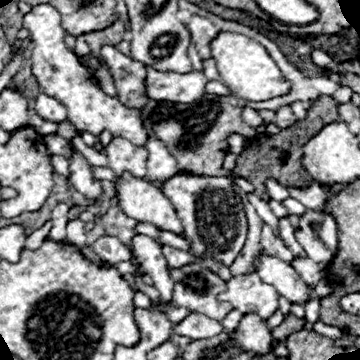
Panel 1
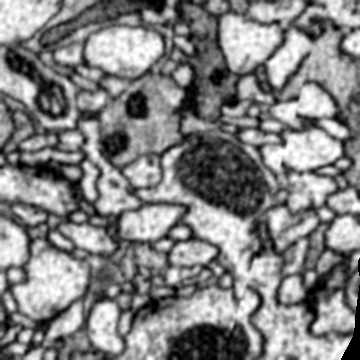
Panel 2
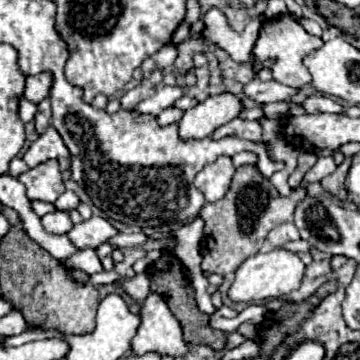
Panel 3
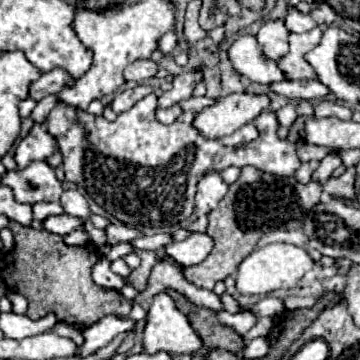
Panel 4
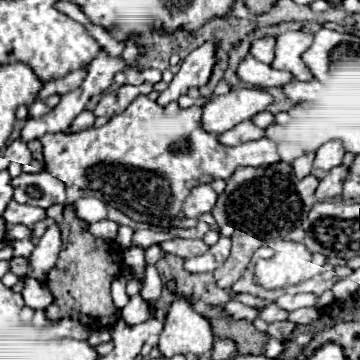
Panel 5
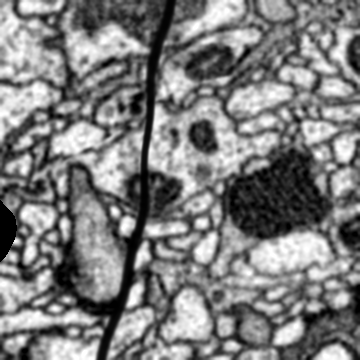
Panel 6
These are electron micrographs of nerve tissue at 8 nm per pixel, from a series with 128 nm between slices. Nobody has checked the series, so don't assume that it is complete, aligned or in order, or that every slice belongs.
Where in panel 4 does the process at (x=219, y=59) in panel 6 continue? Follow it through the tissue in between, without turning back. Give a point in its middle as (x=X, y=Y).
(x=184, y=84)

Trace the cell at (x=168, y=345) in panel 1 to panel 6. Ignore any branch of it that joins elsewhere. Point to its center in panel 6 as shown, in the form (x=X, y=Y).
(x=116, y=69)

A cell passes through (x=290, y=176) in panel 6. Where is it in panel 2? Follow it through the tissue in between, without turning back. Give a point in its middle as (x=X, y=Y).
(x=148, y=117)

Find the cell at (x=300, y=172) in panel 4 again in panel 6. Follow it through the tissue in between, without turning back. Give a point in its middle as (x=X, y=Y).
(x=322, y=153)

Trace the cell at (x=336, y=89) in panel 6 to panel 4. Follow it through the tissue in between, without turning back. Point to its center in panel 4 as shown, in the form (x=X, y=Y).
(x=306, y=90)

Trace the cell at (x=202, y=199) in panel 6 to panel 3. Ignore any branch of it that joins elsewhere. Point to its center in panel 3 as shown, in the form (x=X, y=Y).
(x=214, y=181)

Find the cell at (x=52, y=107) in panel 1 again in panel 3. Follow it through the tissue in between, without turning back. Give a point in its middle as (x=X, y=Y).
(x=319, y=104)

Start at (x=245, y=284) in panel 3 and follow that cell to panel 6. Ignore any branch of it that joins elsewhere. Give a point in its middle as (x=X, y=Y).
(x=295, y=250)

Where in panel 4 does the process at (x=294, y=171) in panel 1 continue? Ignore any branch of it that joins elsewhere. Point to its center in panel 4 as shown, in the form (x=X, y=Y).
(x=218, y=336)

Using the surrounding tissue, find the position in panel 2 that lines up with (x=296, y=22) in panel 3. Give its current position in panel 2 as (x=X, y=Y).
(x=22, y=302)

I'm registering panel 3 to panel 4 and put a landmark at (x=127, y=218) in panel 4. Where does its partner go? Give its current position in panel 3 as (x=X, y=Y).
(x=124, y=218)

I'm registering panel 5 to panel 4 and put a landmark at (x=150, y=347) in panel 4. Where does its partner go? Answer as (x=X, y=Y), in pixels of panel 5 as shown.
(x=157, y=352)

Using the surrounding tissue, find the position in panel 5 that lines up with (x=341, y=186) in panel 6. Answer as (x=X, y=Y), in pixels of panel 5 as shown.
(x=328, y=189)

